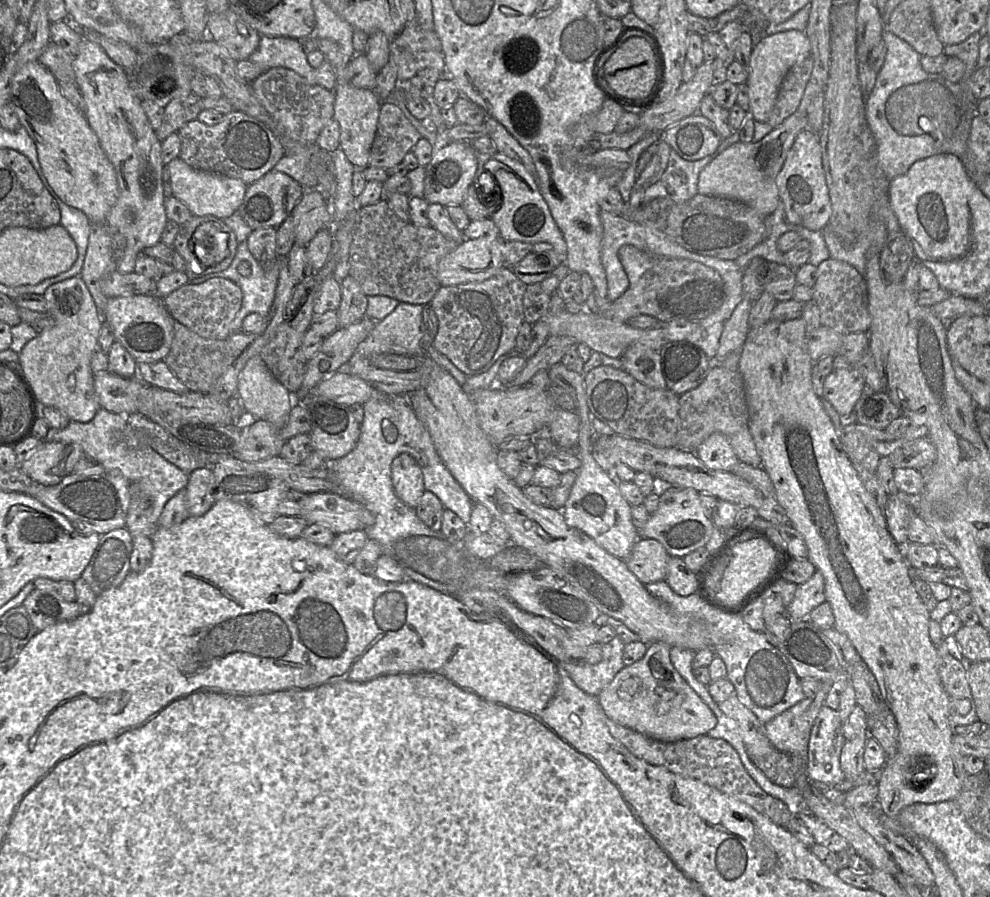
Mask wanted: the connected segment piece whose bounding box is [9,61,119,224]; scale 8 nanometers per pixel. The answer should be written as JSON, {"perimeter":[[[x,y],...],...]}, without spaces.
{"perimeter":[[[39,61],[26,63],[15,74],[9,103],[34,140],[52,189],[67,205],[83,211],[92,223],[105,224],[119,195],[117,176],[85,114],[62,95],[59,82]]]}

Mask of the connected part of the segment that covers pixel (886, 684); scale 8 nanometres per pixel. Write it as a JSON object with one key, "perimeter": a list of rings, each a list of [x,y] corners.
{"perimeter":[[[801,317],[785,321],[769,320],[759,327],[749,329],[738,362],[738,370],[744,381],[749,412],[748,426],[761,459],[761,467],[769,476],[773,485],[775,499],[784,509],[791,526],[803,537],[808,549],[807,559],[824,577],[826,602],[830,604],[835,619],[833,627],[848,637],[861,659],[871,670],[876,678],[883,700],[895,717],[898,727],[898,747],[896,753],[892,757],[887,758],[886,764],[881,769],[881,777],[877,783],[877,805],[888,817],[897,818],[899,813],[909,805],[915,803],[932,804],[953,801],[958,796],[964,774],[967,774],[963,769],[963,757],[967,755],[959,754],[952,744],[954,726],[951,723],[951,717],[953,714],[967,714],[971,709],[971,703],[967,699],[950,698],[942,686],[938,672],[937,650],[929,636],[930,612],[926,609],[913,586],[913,578],[910,576],[910,568],[904,558],[903,549],[890,535],[882,510],[866,489],[863,479],[844,452],[840,442],[840,435],[828,416],[822,401],[813,389],[811,370],[815,362],[811,359],[807,350],[806,333],[807,326]]]}

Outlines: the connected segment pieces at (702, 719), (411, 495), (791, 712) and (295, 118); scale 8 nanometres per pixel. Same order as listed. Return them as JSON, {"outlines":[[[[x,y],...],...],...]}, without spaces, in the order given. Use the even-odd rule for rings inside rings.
{"outlines":[[[[652,642],[642,659],[624,666],[596,697],[615,723],[666,743],[707,735],[717,724],[711,709],[673,666],[671,648]]],[[[407,453],[399,454],[391,463],[391,479],[396,496],[416,508],[425,491],[423,473],[416,460]]],[[[827,688],[818,692],[815,700],[806,697],[764,724],[765,735],[777,750],[805,759],[805,772],[811,730],[824,705]]],[[[272,67],[252,81],[250,86],[266,110],[297,141],[315,144],[322,129],[334,120],[334,91],[309,84],[290,69]]]]}

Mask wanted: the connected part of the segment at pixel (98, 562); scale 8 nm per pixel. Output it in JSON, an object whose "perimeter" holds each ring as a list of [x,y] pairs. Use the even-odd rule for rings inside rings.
{"perimeter":[[[122,527],[101,535],[99,543],[81,574],[97,596],[118,586],[130,572],[133,536]]]}

